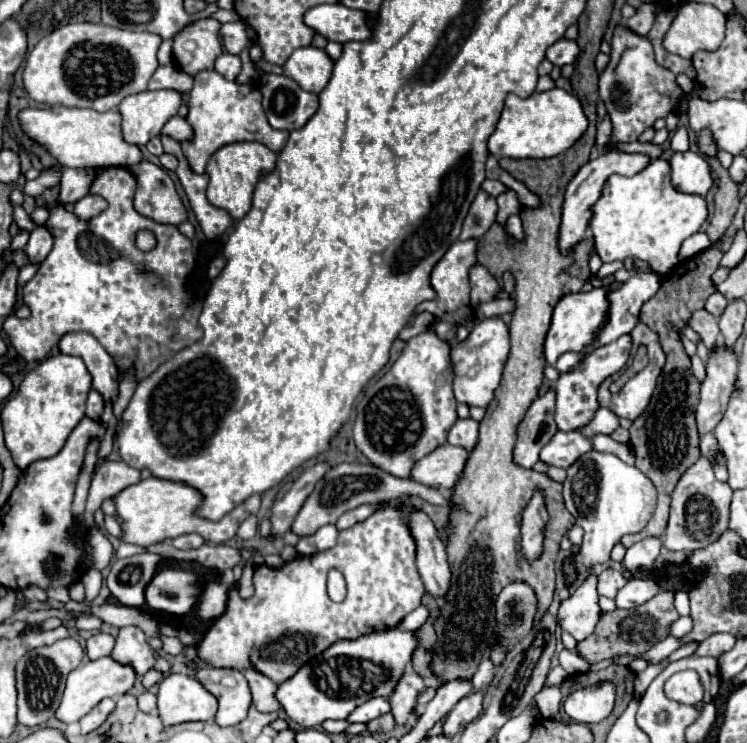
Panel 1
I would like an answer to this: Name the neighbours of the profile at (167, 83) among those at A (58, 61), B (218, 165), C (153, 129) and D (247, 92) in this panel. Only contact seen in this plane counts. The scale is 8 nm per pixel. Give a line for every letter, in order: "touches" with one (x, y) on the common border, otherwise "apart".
A: touches (150, 77)
B: apart
C: touches (168, 89)
D: touches (191, 89)

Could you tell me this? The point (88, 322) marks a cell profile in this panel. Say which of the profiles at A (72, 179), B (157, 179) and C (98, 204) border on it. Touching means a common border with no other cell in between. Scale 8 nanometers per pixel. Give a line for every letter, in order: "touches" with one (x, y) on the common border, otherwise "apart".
A: touches (93, 181)
B: touches (137, 211)
C: touches (99, 213)

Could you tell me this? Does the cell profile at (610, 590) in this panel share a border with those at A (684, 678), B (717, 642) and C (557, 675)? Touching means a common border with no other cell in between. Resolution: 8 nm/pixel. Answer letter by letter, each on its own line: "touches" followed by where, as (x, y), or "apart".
A: apart
B: apart
C: apart

